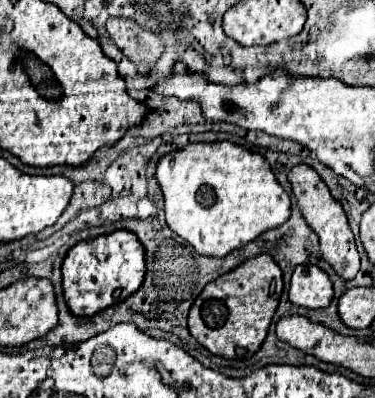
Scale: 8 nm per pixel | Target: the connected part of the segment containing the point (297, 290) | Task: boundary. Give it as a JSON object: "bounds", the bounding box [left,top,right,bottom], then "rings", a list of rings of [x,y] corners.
{"bounds":[290,266,334,310],"rings":[[[298,266],[290,282],[290,302],[302,308],[318,310],[330,306],[334,288],[324,270],[318,266]]]}

